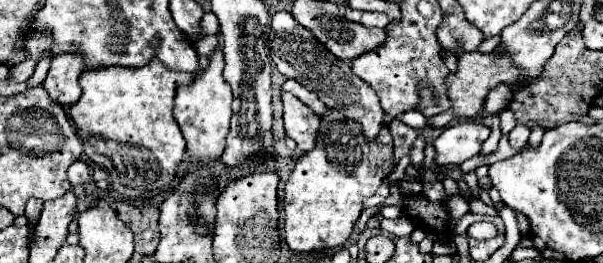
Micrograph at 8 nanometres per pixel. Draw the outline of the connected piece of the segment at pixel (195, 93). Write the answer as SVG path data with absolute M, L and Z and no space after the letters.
M218 45L208 57L208 65L194 75L194 81L190 85L180 85L176 91L174 119L180 125L180 131L184 133L188 155L198 161L218 159L226 147L226 135L232 117L232 89L230 85L226 85L222 69L224 69L224 55L222 47Z

